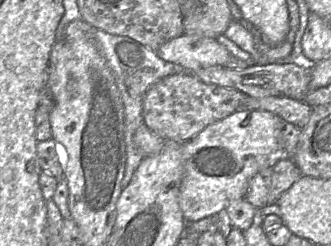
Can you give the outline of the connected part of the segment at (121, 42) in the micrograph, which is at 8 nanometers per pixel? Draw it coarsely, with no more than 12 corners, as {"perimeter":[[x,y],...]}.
{"perimeter":[[94,30],[124,104],[122,189],[144,157],[134,134],[146,92],[185,71],[128,37]]}

